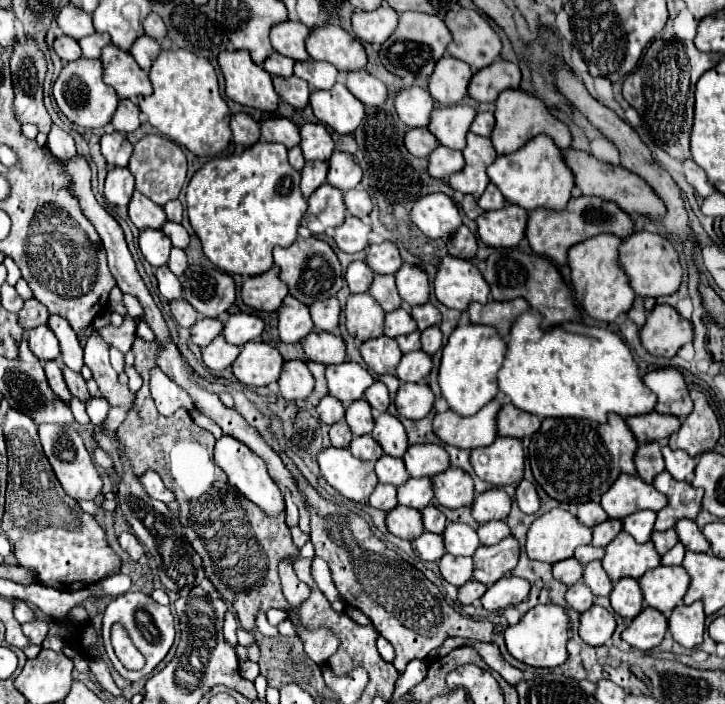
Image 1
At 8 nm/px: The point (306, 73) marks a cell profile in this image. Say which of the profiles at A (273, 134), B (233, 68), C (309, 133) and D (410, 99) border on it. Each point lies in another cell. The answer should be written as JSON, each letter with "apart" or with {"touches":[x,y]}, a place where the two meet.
{"A":"apart","B":"apart","C":"apart","D":"apart"}

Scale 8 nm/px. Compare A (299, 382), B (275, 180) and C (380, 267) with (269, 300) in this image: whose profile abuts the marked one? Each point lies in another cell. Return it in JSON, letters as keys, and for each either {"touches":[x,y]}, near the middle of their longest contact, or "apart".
{"A":"apart","B":{"touches":[260,273]},"C":"apart"}

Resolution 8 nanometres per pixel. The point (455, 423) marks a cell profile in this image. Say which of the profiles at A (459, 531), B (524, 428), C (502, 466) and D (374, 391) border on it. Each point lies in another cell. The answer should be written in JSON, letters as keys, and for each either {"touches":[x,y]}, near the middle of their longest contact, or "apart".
{"A":"apart","B":{"touches":[495,419]},"C":{"touches":[485,446]},"D":"apart"}

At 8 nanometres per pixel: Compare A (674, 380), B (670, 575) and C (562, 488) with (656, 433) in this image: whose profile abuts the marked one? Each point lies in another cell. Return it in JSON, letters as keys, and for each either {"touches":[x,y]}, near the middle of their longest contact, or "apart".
{"A":{"touches":[668,414]},"B":"apart","C":{"touches":[631,430]}}

